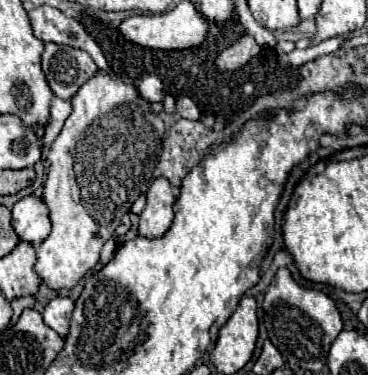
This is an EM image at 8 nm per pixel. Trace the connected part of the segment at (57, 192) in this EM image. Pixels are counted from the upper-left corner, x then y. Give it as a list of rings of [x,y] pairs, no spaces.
[[[97,72],[95,78],[81,86],[79,94],[71,98],[71,106],[73,114],[65,120],[65,126],[57,140],[51,144],[45,160],[49,166],[47,180],[43,184],[43,200],[49,206],[53,230],[37,250],[35,270],[53,290],[73,288],[85,276],[85,272],[99,262],[99,252],[105,240],[115,234],[123,214],[131,210],[131,204],[141,194],[145,182],[153,178],[153,170],[161,152],[161,140],[165,134],[161,118],[151,114],[149,102],[137,94],[135,86],[107,72]]]

